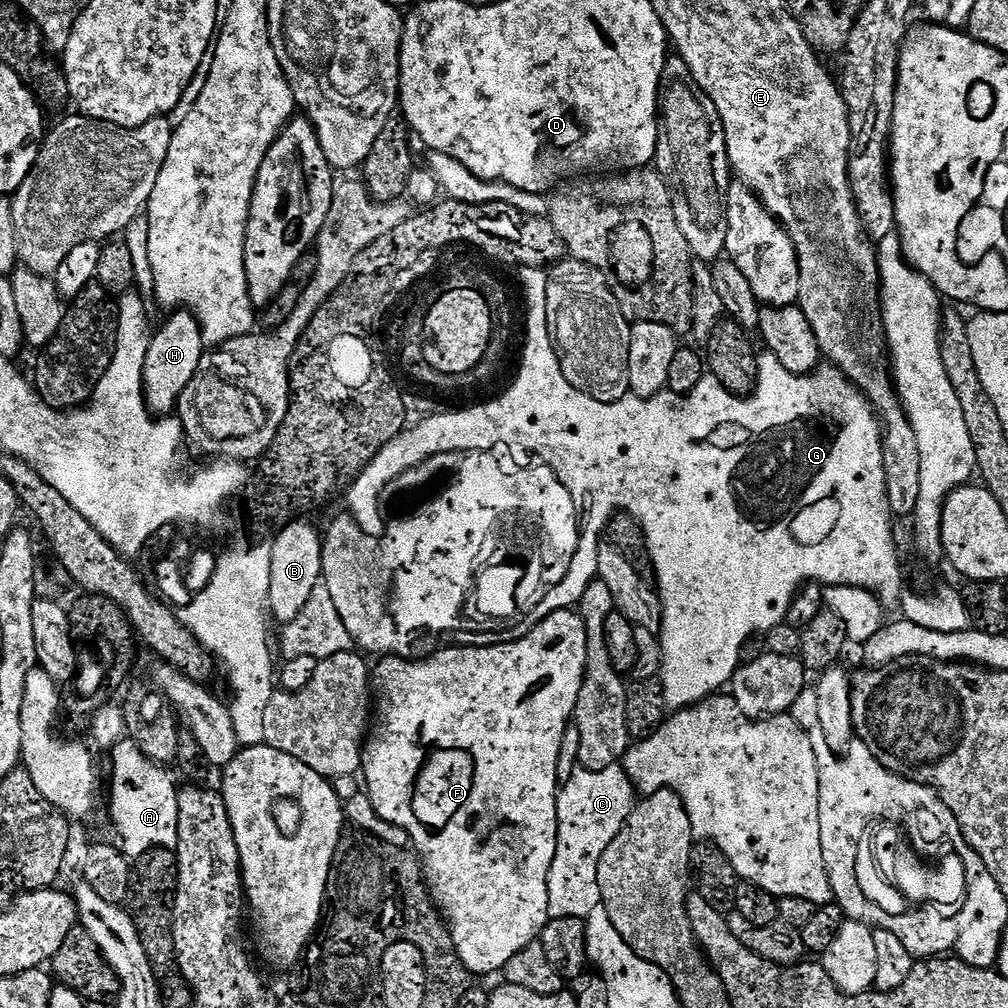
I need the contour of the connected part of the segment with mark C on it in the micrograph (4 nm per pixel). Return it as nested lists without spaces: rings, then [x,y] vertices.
[[[620,764],[606,766],[606,770],[577,767],[571,780],[559,789],[554,800],[554,819],[557,833],[568,836],[557,843],[548,875],[548,915],[551,919],[584,920],[595,908],[601,907],[598,862],[606,847],[628,824],[637,800],[632,780]]]

